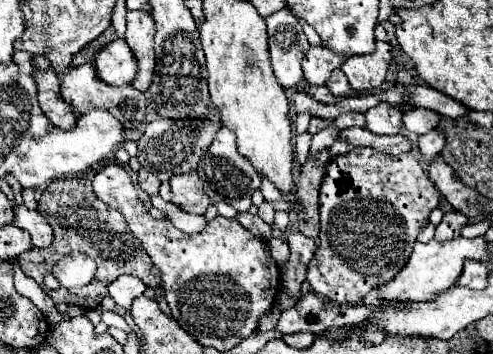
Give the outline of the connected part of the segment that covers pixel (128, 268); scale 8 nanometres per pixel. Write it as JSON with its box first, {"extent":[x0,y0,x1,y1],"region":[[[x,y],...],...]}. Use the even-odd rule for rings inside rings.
{"extent":[18,170,160,288],"region":[[[88,170],[84,174],[78,174],[74,178],[58,178],[48,184],[48,188],[42,192],[38,200],[38,212],[42,212],[48,222],[54,226],[54,240],[48,248],[32,248],[30,252],[24,252],[18,256],[18,264],[22,266],[24,274],[32,280],[36,280],[40,286],[44,286],[46,274],[50,274],[52,266],[70,252],[84,252],[88,254],[96,266],[98,274],[96,280],[108,284],[120,274],[132,274],[138,276],[148,288],[160,288],[160,270],[152,264],[150,256],[142,250],[140,242],[130,234],[126,228],[126,222],[118,222],[116,216],[112,216],[112,210],[106,208],[104,202],[100,202],[94,196],[92,190],[92,178],[94,172]]]}

